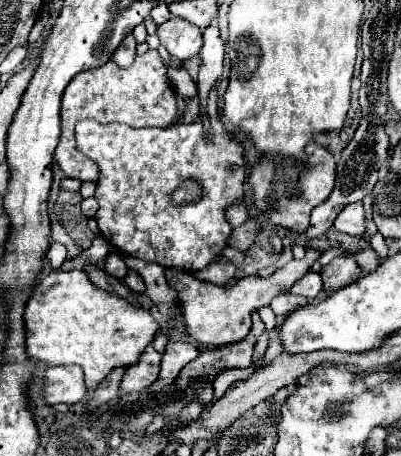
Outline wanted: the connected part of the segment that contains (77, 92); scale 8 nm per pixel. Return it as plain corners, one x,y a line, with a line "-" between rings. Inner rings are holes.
155,49
137,55
135,61
121,69
113,61
101,65
99,69
89,69
71,79
65,87
61,99
61,141
53,153
55,163
65,173
65,177
79,181
97,181
99,167
89,163
76,149
75,123
81,119
95,119
99,123
123,123
129,127
159,127
167,129
177,123
177,97
167,83
165,67

